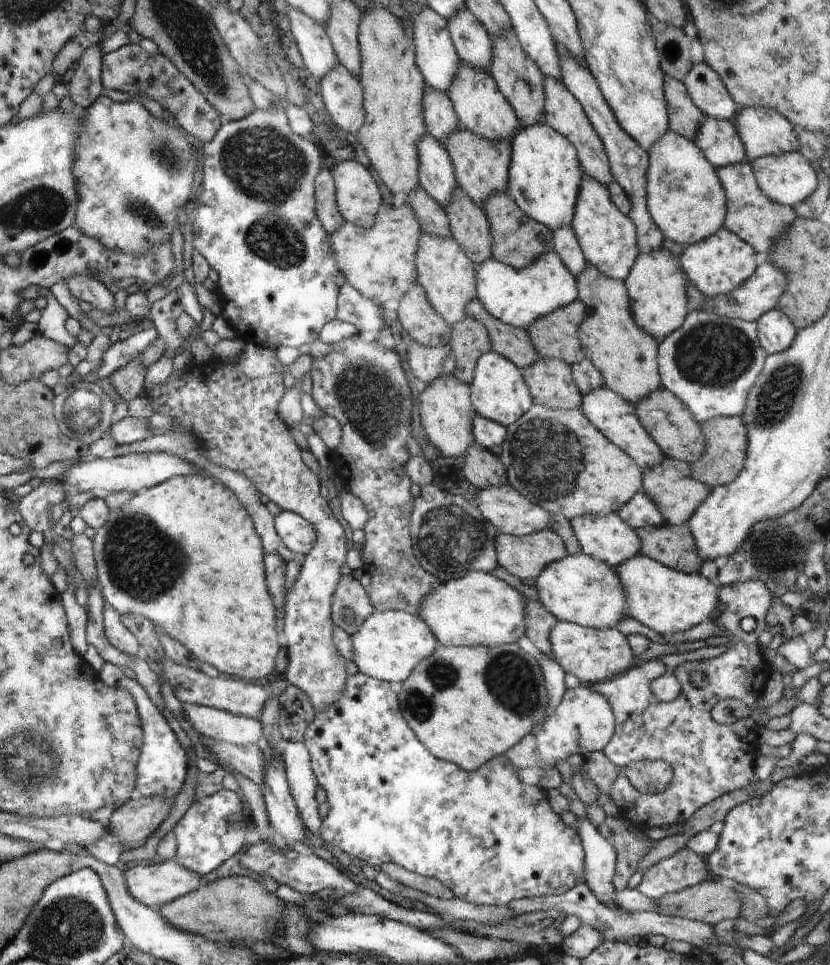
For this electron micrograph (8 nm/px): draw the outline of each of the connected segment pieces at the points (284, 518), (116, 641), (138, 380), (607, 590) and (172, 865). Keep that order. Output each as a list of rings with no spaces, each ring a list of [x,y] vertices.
[[[280,511],[274,518],[274,528],[290,552],[307,555],[316,542],[314,526],[310,524],[309,519],[302,518],[295,512]]]
[[[106,602],[103,610],[103,625],[104,636],[114,648],[134,658],[144,659],[147,656],[134,634],[122,624],[118,613]]]
[[[138,356],[130,360],[124,368],[111,374],[109,378],[111,385],[125,404],[144,394],[146,371],[147,369],[142,366],[142,356]]]
[[[567,554],[556,562],[550,562],[531,584],[537,590],[538,602],[557,621],[573,622],[598,630],[615,627],[626,617],[628,602],[620,578],[606,562],[587,554]]]
[[[158,859],[151,864],[129,867],[125,870],[125,878],[132,898],[152,909],[162,908],[203,884],[198,874],[174,860]]]

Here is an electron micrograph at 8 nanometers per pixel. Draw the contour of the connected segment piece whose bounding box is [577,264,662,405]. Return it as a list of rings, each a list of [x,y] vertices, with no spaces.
[[[586,264],[578,276],[578,288],[594,294],[594,302],[578,328],[577,336],[584,356],[602,373],[604,386],[636,405],[642,398],[661,388],[658,370],[658,344],[648,332],[636,326],[626,285],[620,280],[600,274],[598,268]]]

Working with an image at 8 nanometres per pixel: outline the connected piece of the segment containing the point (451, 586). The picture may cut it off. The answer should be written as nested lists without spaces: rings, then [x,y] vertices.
[[[469,571],[462,578],[442,581],[424,596],[419,617],[440,644],[496,646],[517,643],[526,632],[525,596],[491,573]]]

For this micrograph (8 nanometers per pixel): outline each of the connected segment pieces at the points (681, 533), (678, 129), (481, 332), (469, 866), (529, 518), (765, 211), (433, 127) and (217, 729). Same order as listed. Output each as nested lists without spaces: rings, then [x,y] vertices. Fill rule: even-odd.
[[[687,524],[644,526],[636,529],[636,534],[640,538],[640,554],[672,570],[698,574],[703,560]]]
[[[664,76],[664,98],[668,104],[669,129],[694,141],[705,114],[690,100],[685,84],[676,78]]]
[[[464,316],[451,327],[449,347],[455,358],[454,378],[469,385],[473,372],[482,354],[492,351],[492,343],[482,322]]]
[[[360,671],[349,675],[346,678],[344,694],[326,710],[315,712],[314,720],[308,724],[301,742],[310,753],[311,767],[317,778],[317,786],[321,786],[326,791],[329,811],[326,818],[321,820],[321,839],[328,844],[338,846],[342,852],[350,854],[363,864],[375,867],[384,862],[394,862],[410,872],[437,878],[446,888],[450,888],[456,897],[477,905],[504,906],[512,900],[526,897],[558,896],[585,882],[584,866],[586,863],[582,841],[577,835],[577,831],[567,826],[560,815],[552,810],[548,802],[547,791],[522,782],[518,776],[518,768],[504,754],[490,758],[488,762],[484,762],[480,768],[476,768],[472,772],[466,772],[450,761],[432,756],[424,744],[416,738],[416,734],[402,716],[397,694],[392,691],[388,681],[379,681]]]
[[[509,483],[502,486],[488,486],[488,488],[478,489],[474,496],[476,508],[484,516],[486,522],[491,522],[499,533],[506,533],[518,537],[528,536],[536,530],[552,529],[552,518],[550,513],[542,510],[540,506],[532,504],[527,498],[524,498]]]
[[[744,160],[740,164],[720,166],[716,168],[716,174],[726,194],[726,216],[724,216],[723,227],[752,246],[760,258],[765,256],[772,250],[776,238],[786,234],[788,226],[797,218],[796,213],[792,207],[771,201],[761,192],[751,161]]]
[[[426,90],[422,98],[422,106],[427,133],[438,142],[446,142],[446,138],[460,127],[452,101],[444,92]]]
[[[182,702],[185,718],[199,735],[213,740],[220,740],[246,746],[263,742],[262,723],[254,717],[235,715],[214,707]]]

